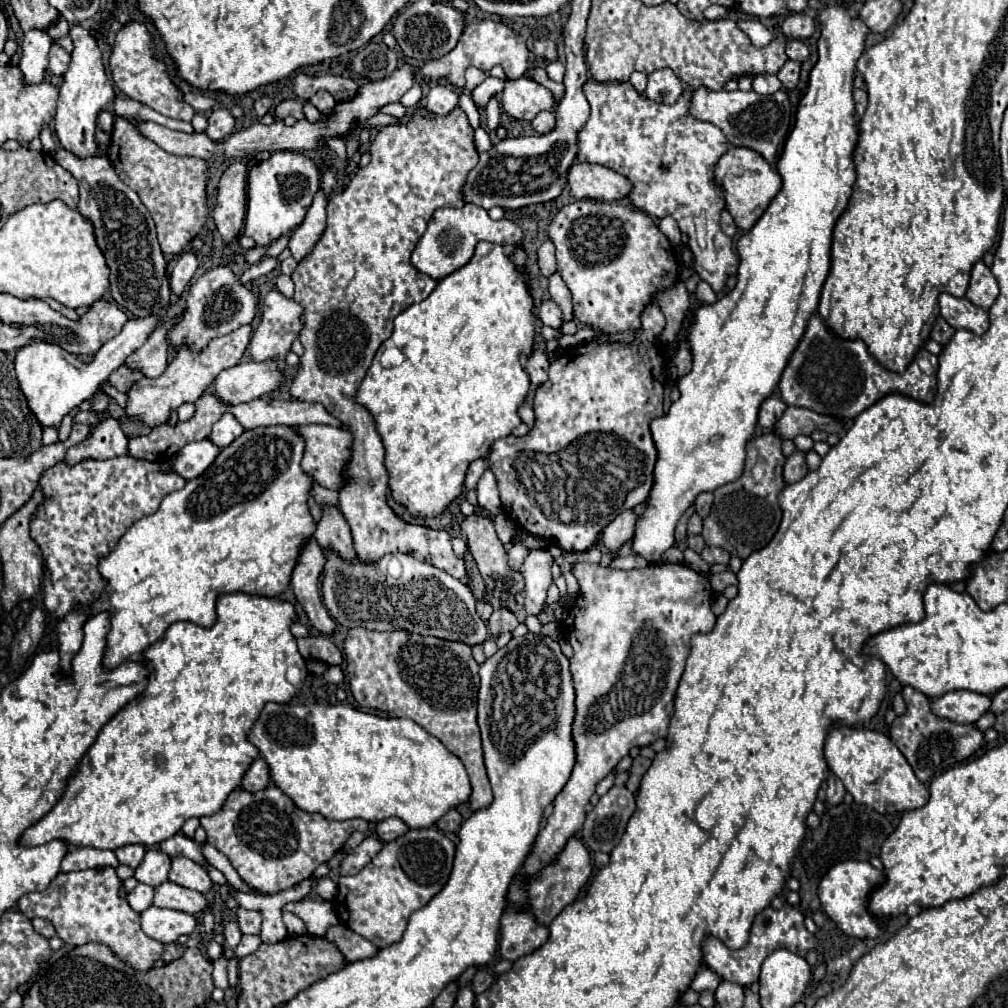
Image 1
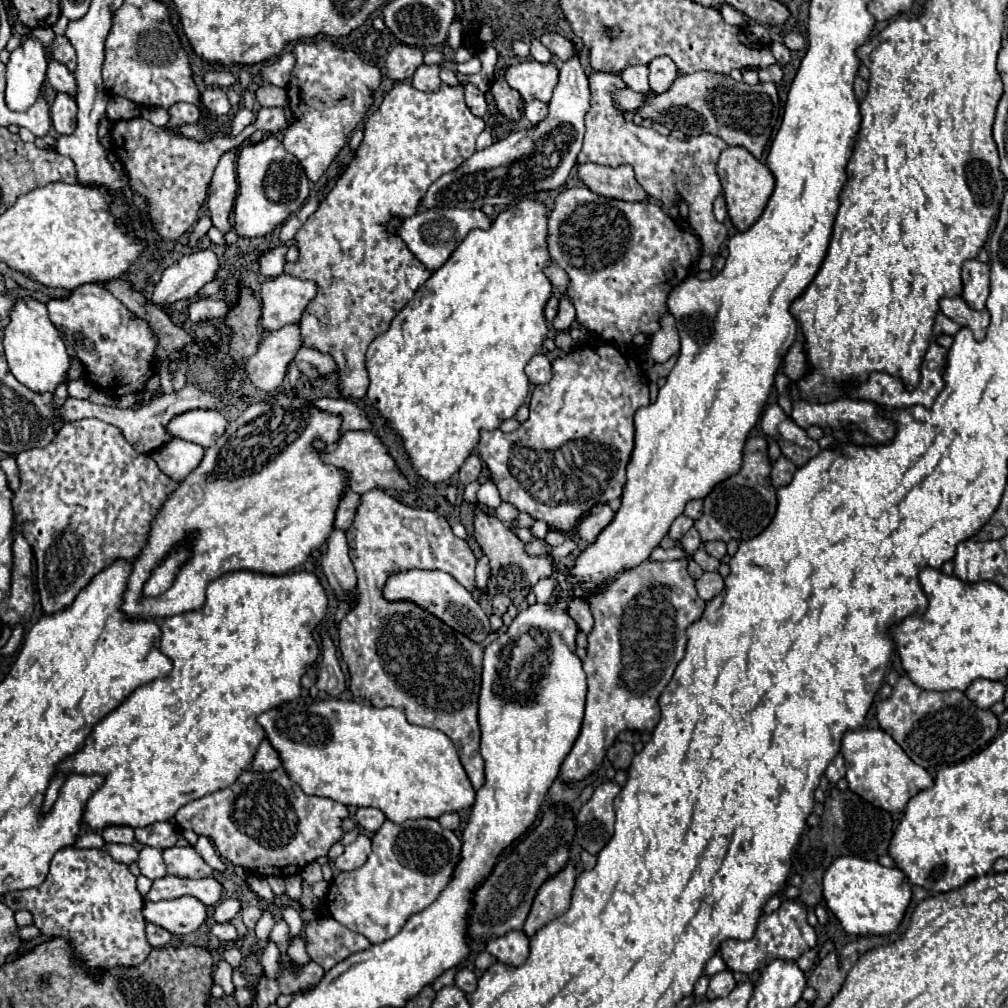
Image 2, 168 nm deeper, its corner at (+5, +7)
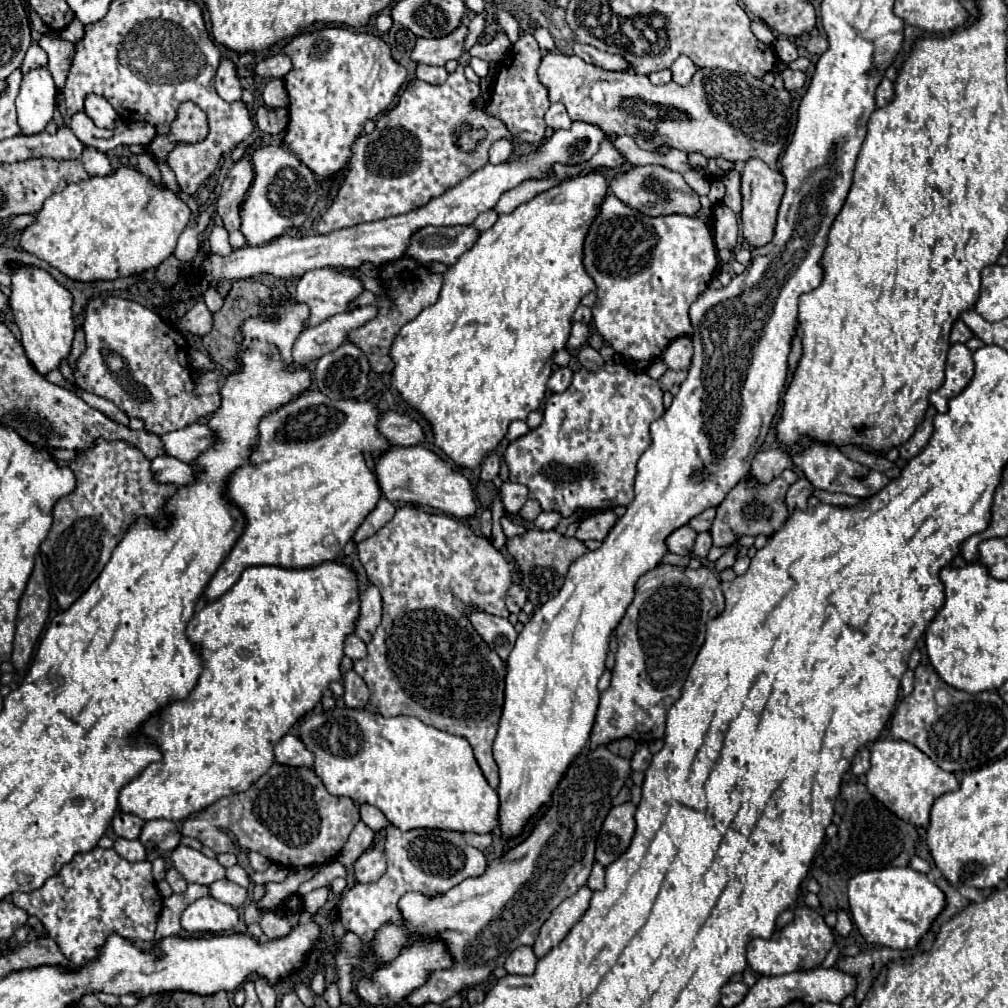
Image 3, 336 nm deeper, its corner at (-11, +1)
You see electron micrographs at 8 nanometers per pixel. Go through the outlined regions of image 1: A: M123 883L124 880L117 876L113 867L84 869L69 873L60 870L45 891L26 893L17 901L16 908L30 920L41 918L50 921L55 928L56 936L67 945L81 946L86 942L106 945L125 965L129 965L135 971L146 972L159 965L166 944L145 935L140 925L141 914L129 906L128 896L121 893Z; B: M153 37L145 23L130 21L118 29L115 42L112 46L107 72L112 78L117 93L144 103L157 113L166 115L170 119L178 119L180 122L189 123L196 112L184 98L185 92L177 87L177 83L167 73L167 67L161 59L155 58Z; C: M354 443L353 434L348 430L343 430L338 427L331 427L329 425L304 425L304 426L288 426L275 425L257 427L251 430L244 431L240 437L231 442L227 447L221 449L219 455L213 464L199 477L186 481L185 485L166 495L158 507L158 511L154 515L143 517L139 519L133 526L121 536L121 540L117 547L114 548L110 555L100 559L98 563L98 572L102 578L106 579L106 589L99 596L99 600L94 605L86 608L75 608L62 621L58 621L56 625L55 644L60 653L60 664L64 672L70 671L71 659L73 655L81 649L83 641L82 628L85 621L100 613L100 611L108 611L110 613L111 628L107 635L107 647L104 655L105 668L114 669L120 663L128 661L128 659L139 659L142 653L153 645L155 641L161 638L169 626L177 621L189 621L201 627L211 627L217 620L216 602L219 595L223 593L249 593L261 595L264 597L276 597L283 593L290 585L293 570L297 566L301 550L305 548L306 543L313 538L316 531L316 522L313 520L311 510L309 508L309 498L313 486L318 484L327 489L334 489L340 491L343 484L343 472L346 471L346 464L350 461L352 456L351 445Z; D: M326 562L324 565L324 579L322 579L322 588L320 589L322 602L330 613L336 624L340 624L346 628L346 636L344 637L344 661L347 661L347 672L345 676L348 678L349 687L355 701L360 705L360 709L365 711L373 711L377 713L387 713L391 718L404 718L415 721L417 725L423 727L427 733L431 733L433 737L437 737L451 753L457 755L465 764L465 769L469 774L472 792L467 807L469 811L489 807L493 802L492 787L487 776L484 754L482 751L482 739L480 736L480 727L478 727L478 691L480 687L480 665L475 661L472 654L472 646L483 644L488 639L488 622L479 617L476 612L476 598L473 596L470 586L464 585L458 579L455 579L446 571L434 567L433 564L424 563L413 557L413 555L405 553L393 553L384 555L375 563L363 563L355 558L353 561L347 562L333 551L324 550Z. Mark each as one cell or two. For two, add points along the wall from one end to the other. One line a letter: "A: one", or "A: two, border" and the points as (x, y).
A: one
B: one
C: two, border (297, 426), (297, 431), (305, 441), (301, 467), (314, 478), (316, 483)
D: two, border (346, 630), (352, 627), (377, 630), (403, 629), (465, 642), (471, 646)

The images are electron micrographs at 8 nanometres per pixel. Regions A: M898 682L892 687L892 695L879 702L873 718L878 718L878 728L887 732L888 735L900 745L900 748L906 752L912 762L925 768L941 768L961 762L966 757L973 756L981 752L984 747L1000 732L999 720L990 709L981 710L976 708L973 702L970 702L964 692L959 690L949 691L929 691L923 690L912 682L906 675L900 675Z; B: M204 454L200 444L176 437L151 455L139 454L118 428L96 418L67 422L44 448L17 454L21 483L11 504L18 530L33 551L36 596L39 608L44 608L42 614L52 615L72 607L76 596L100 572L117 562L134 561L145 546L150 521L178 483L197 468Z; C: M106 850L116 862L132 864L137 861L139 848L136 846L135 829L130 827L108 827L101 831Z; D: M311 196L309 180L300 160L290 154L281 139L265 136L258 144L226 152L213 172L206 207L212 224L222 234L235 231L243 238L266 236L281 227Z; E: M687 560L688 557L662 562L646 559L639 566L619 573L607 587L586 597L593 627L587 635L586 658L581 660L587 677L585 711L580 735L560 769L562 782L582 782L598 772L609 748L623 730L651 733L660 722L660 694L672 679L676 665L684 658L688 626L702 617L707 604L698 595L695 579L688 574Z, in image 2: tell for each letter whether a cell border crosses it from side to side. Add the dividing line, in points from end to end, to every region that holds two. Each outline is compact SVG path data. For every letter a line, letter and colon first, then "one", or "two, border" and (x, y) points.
A: one
B: two, border (151, 455), (155, 463), (173, 480), (178, 482)
C: two, border (105, 844), (125, 843), (135, 845)
D: two, border (238, 150), (236, 153), (237, 190), (231, 213), (233, 230)
E: one

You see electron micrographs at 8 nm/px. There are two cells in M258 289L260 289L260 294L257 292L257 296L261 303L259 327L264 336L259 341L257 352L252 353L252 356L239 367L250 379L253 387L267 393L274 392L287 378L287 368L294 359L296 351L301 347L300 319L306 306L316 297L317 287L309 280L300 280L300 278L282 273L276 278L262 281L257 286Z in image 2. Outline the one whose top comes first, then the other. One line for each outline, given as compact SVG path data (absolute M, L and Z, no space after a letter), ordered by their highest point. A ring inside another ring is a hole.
M282 273L262 281L257 290L261 303L259 327L264 334L280 330L289 324L299 324L302 313L316 297L316 284Z
M289 324L264 334L257 352L239 367L257 390L274 392L287 378L287 368L300 347L299 324Z

